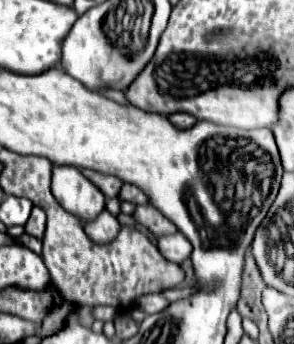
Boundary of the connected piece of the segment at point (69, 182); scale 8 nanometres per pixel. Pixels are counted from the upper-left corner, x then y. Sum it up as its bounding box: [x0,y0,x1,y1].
[52,166,104,220]

